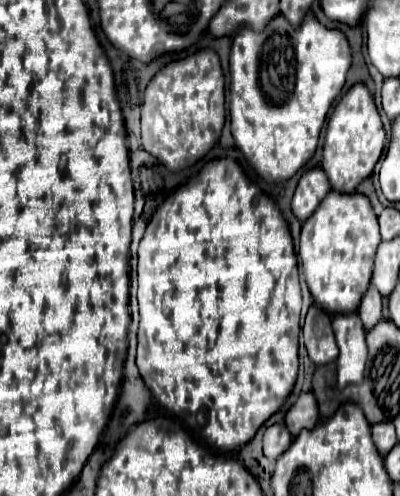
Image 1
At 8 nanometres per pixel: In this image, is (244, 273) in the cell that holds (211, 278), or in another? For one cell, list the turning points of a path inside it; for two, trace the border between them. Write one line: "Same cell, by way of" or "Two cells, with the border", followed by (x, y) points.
Same cell, by way of (219, 271), (232, 274)

